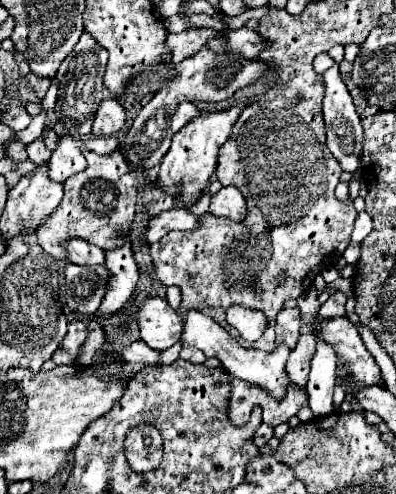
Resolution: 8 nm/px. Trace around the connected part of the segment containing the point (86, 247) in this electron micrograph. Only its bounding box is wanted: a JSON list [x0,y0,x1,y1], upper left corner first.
[65,239,105,265]

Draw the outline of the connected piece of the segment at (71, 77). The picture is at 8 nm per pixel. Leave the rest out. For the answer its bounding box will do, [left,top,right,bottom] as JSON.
[53,31,107,135]

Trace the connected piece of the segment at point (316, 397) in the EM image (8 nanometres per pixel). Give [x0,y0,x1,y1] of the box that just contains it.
[307,337,337,417]

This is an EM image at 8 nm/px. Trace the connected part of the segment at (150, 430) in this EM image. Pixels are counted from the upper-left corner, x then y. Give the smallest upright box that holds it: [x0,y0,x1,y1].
[125,423,161,471]

